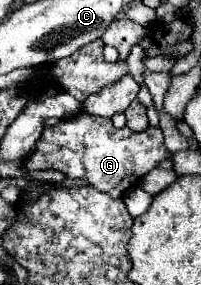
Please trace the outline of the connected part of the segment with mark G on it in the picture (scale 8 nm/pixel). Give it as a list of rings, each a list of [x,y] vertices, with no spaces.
[[[79,112],[59,120],[55,126],[47,126],[35,150],[25,158],[25,166],[29,170],[61,170],[69,178],[89,180],[89,184],[111,198],[121,198],[129,186],[139,184],[139,180],[165,158],[171,158],[171,154],[163,144],[159,128],[147,128],[145,132],[133,132],[129,128],[119,130],[107,118]]]

